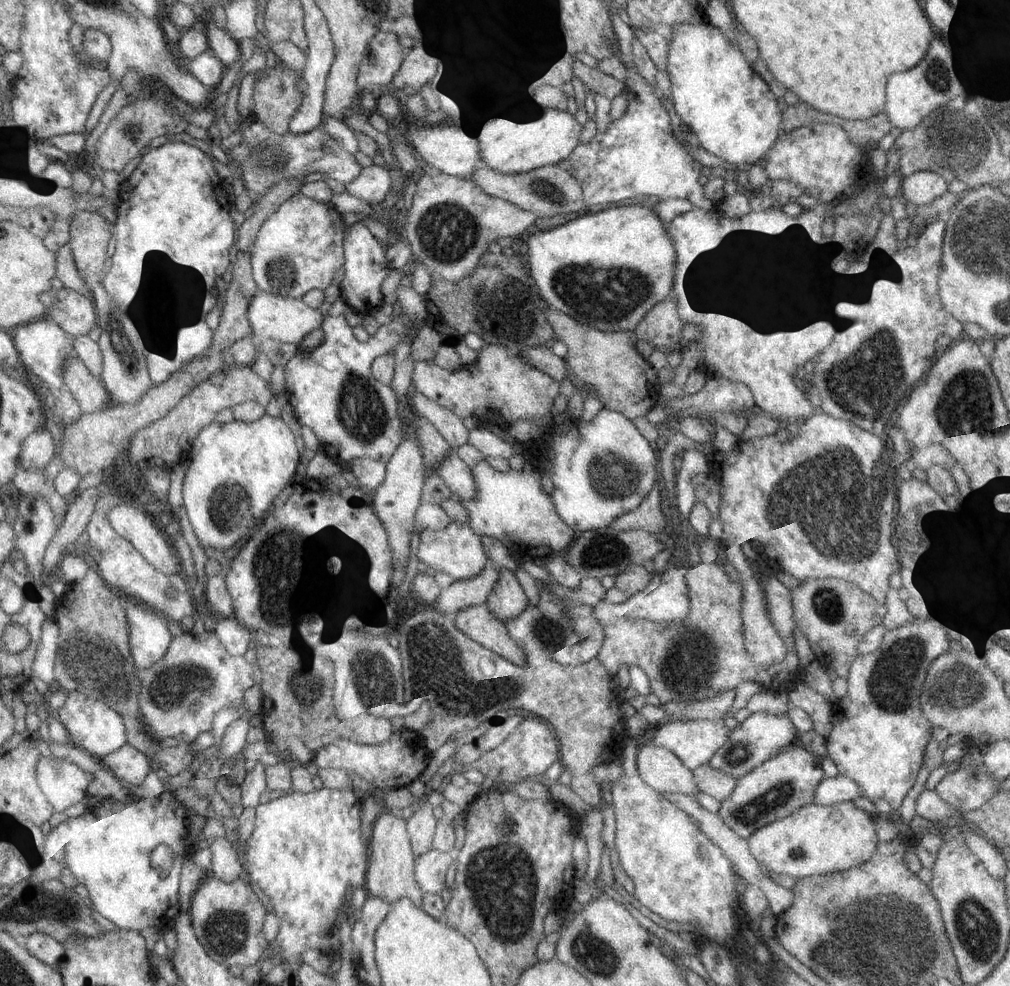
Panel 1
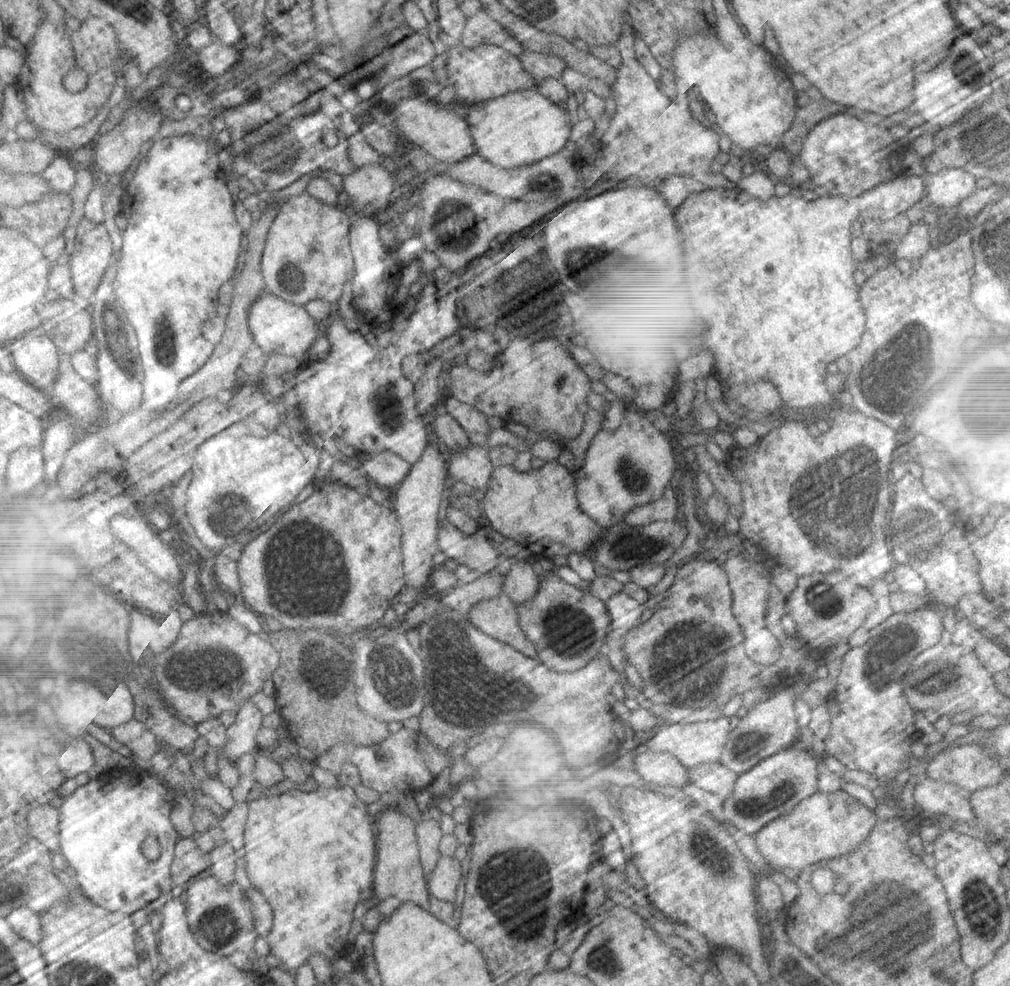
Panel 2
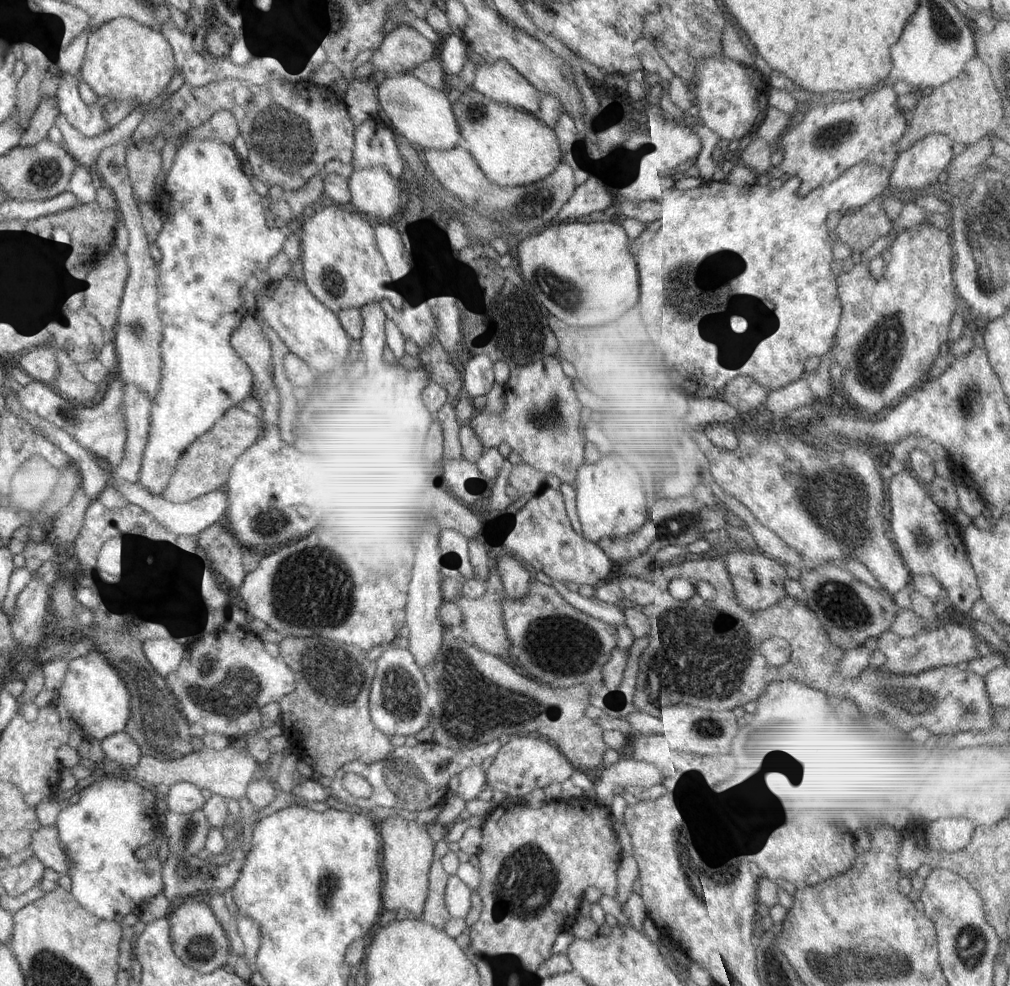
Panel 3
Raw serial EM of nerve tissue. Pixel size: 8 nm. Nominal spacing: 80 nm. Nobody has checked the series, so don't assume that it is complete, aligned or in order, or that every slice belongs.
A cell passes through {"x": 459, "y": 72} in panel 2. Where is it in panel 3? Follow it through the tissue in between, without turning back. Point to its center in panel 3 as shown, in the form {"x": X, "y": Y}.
{"x": 504, "y": 84}

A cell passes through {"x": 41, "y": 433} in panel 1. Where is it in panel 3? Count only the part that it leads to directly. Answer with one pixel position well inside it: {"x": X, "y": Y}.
{"x": 33, "y": 484}

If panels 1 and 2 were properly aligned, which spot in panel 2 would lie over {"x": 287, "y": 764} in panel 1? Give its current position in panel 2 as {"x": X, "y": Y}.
{"x": 279, "y": 761}

